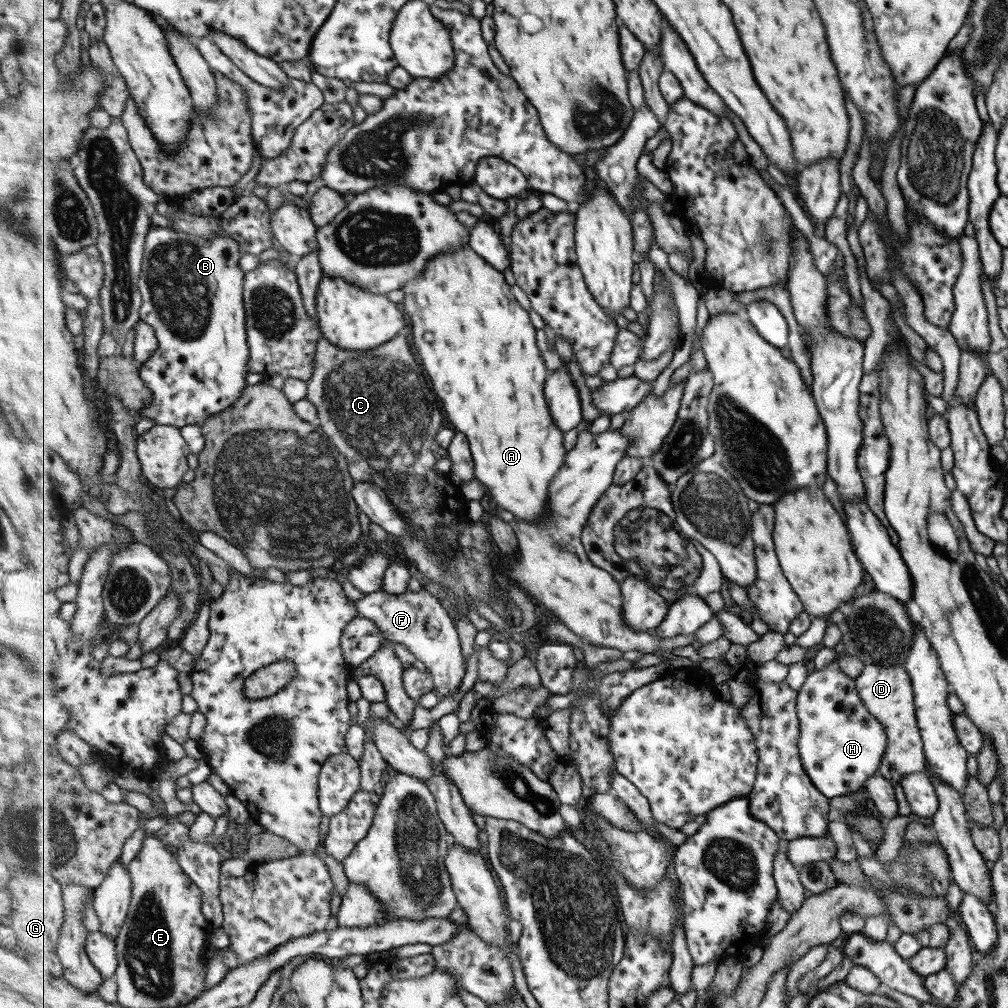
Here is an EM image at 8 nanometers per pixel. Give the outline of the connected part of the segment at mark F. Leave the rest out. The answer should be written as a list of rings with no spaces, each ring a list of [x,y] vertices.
[[[425,589],[403,594],[391,594],[383,590],[364,595],[354,604],[356,604],[359,617],[375,622],[384,638],[403,644],[426,665],[425,669],[432,674],[437,686],[436,690],[442,698],[460,690],[468,669],[460,634],[449,612],[433,594]]]

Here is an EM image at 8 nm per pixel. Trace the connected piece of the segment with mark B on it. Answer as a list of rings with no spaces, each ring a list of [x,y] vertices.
[[[152,225],[140,276],[143,299],[140,318],[155,330],[158,349],[147,363],[139,366],[140,377],[154,392],[154,397],[149,406],[137,413],[138,417],[183,429],[187,425],[205,424],[210,416],[232,408],[244,396],[251,350],[244,300],[246,272],[240,267],[242,255],[240,242],[227,236],[225,231],[213,236],[196,236]]]

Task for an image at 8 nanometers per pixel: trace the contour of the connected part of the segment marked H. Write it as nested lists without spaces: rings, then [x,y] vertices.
[[[839,648],[835,649],[835,661],[825,669],[808,672],[798,695],[798,713],[801,719],[800,755],[801,766],[815,788],[826,798],[841,797],[861,790],[869,776],[878,774],[879,761],[885,746],[885,733],[882,726],[865,710],[860,701],[853,678],[845,676],[836,663],[841,658]]]

